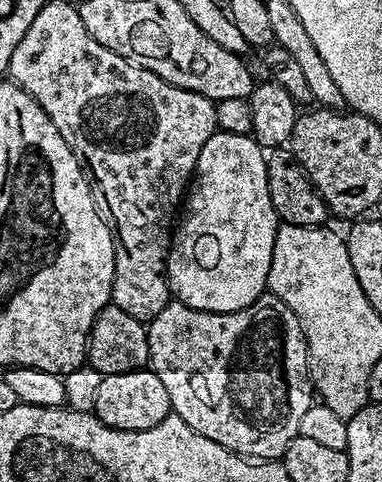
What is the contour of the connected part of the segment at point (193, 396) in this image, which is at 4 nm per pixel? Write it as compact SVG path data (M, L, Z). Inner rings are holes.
M272 292L261 294L247 308L239 308L235 312L207 312L196 310L187 304L170 300L161 311L148 323L149 331L149 361L148 365L163 380L163 388L167 388L169 405L172 413L177 414L189 427L207 440L215 440L215 444L223 444L223 448L232 450L234 454L242 455L250 460L277 460L282 457L291 444L291 440L299 435L299 420L306 414L307 408L314 405L315 387L309 377L309 345L305 343L305 333L291 308L279 300Z

